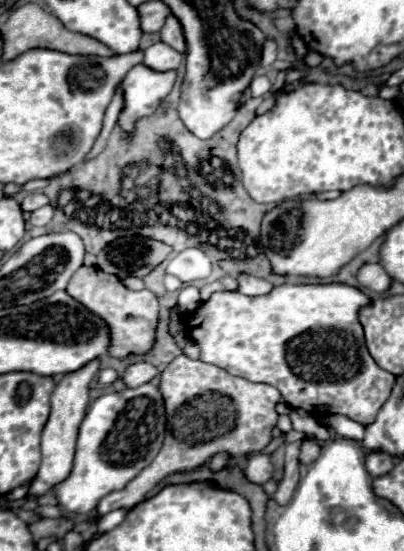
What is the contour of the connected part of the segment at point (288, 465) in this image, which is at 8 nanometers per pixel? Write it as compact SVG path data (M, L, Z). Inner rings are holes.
M293 442L293 444L287 444L287 448L285 448L285 472L283 472L283 478L277 486L277 492L273 494L273 500L279 506L285 506L291 500L291 496L295 492L295 486L301 478L299 476L299 466L301 466L299 446L301 446L301 442Z

